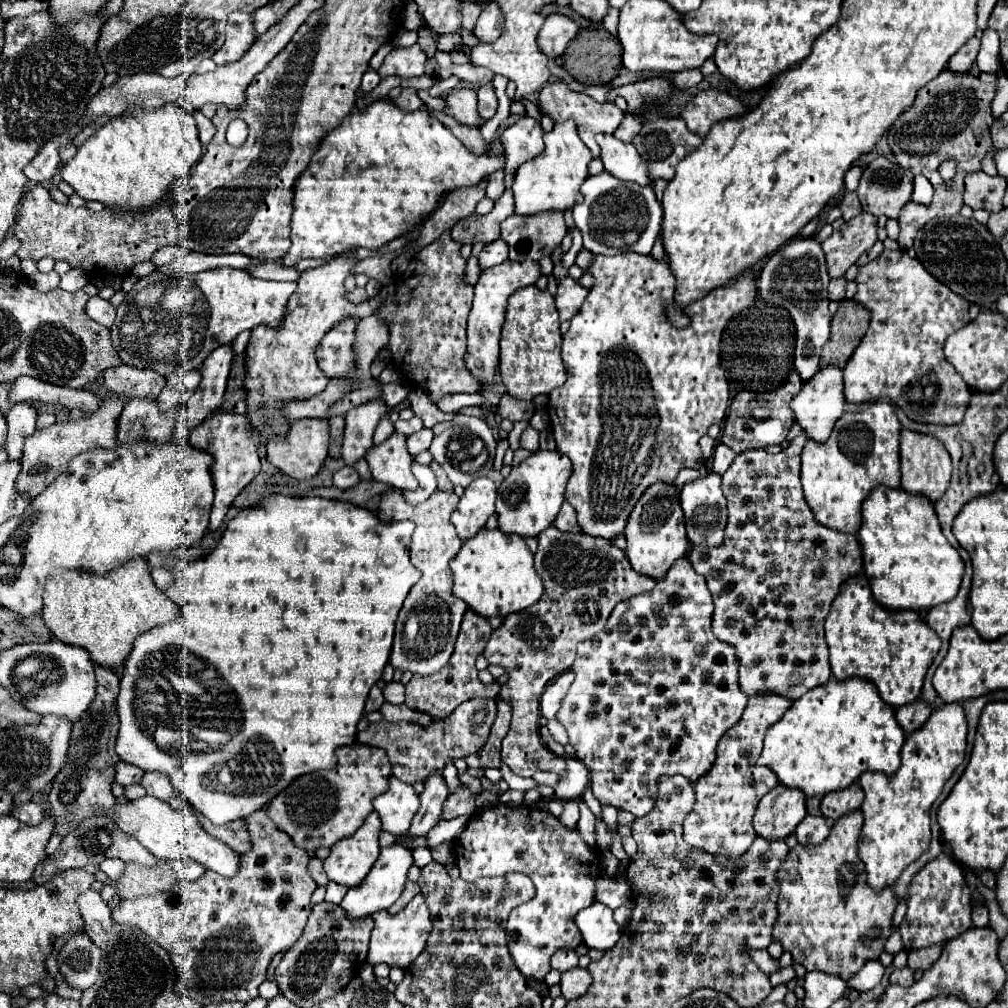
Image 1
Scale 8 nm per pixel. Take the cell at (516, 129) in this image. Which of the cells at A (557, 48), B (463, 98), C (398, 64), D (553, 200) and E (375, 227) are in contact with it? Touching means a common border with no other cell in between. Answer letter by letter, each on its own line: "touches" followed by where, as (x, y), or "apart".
A: apart
B: apart
C: apart
D: touches (528, 160)
E: touches (505, 160)

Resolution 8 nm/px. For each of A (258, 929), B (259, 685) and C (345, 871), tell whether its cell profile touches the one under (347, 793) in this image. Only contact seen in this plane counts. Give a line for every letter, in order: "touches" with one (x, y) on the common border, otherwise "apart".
A: touches (285, 833)
B: touches (311, 772)
C: touches (354, 831)

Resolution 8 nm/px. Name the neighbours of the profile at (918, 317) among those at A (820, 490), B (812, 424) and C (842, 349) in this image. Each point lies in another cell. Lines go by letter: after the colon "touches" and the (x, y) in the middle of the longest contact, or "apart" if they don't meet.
A: touches (882, 399)
B: touches (843, 384)
C: touches (866, 329)

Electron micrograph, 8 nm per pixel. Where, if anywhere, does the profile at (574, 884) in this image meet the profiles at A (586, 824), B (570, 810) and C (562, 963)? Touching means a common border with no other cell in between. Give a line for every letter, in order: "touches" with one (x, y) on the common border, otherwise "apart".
A: touches (584, 837)
B: touches (564, 824)
C: touches (554, 952)

